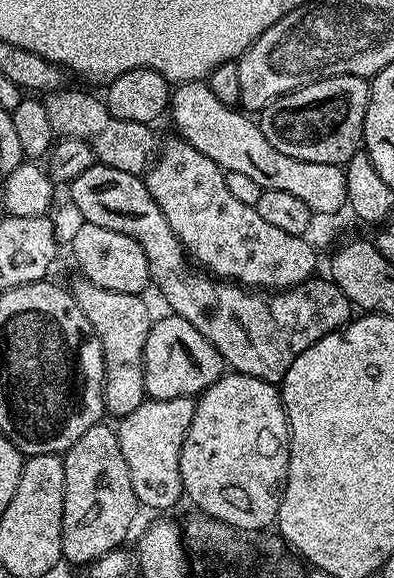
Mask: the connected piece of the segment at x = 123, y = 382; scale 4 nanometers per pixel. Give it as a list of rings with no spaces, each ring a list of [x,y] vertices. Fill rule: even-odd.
[[[77,278],[69,284],[71,296],[85,310],[85,318],[93,326],[97,338],[101,342],[103,361],[105,362],[105,378],[103,379],[103,406],[108,417],[122,418],[133,414],[137,406],[148,399],[145,390],[145,370],[143,355],[145,354],[145,338],[149,338],[149,330],[153,323],[153,315],[147,309],[142,295],[117,294],[117,290],[105,290],[84,278]]]

